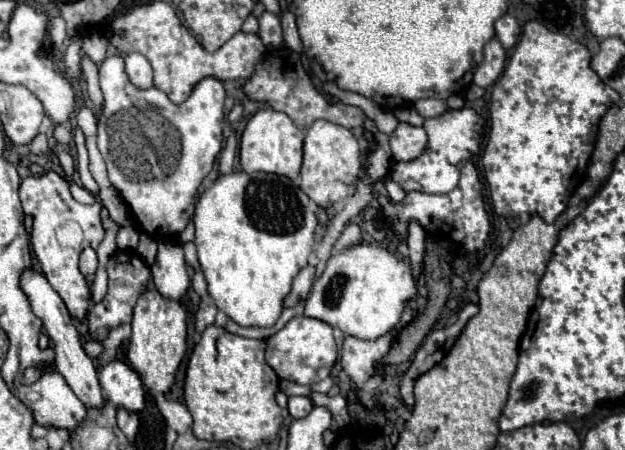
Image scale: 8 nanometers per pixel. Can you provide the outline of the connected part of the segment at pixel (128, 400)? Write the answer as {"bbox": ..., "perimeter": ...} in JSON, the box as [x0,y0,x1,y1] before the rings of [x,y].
{"bbox":[98,360,146,412],"perimeter":[[[114,360],[110,364],[106,364],[100,372],[98,372],[98,378],[100,378],[100,384],[102,384],[102,390],[104,390],[104,396],[118,408],[126,408],[128,412],[140,412],[146,404],[146,396],[144,396],[144,386],[142,386],[142,380],[140,376],[124,362],[120,360]]]}

